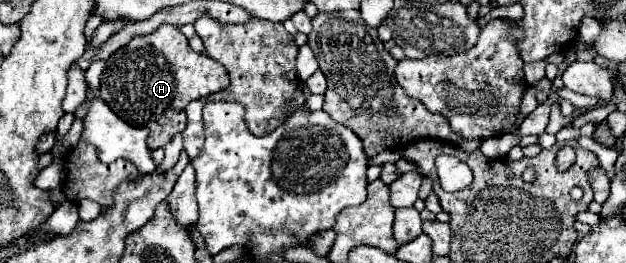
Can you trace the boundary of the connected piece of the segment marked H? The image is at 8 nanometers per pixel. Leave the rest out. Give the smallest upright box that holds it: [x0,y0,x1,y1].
[100,26,228,150]

